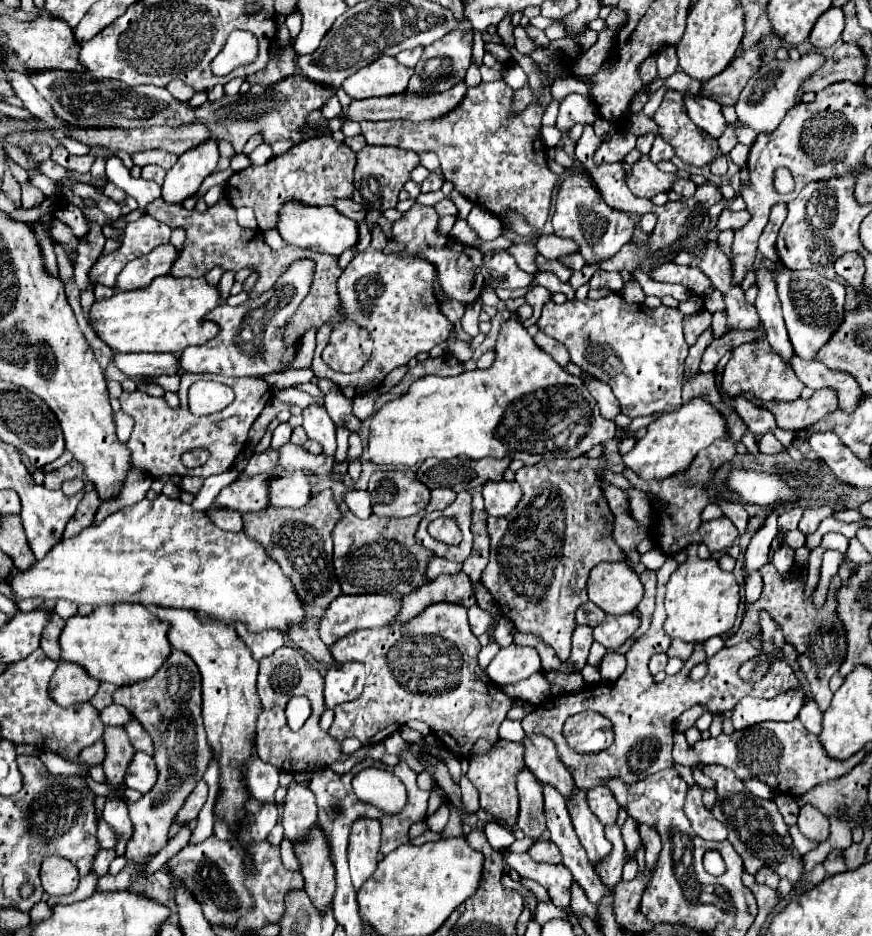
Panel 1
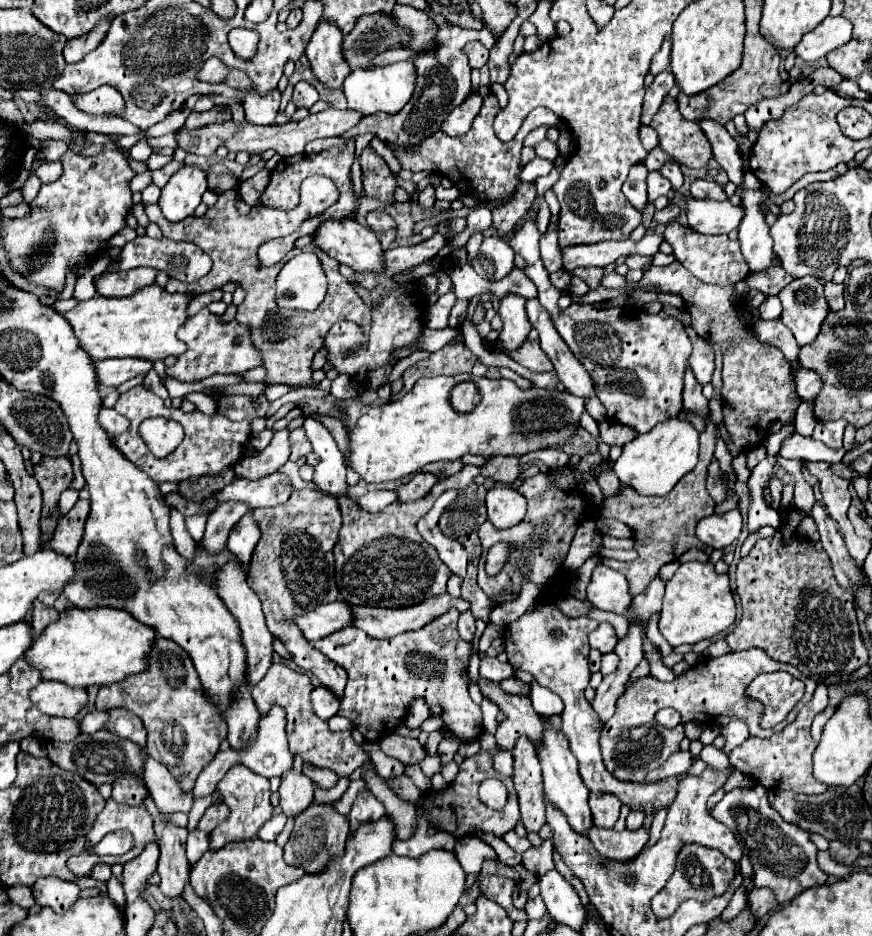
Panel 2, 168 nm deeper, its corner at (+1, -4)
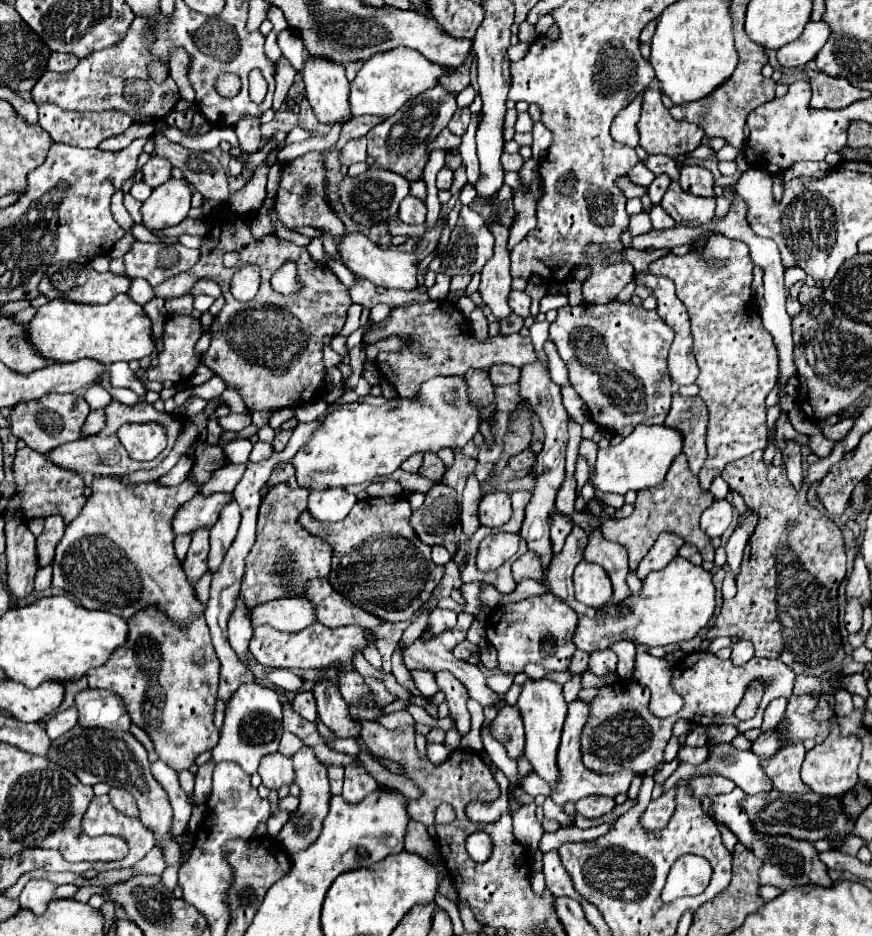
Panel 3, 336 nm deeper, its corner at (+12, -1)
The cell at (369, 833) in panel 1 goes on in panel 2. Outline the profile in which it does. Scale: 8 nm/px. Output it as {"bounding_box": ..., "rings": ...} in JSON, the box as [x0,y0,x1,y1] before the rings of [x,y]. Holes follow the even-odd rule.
{"bounding_box":[348,792,384,832],"rings":[[[362,792],[358,800],[352,804],[352,812],[348,814],[350,832],[360,828],[366,822],[378,822],[384,816],[382,804],[372,796],[372,792]]]}

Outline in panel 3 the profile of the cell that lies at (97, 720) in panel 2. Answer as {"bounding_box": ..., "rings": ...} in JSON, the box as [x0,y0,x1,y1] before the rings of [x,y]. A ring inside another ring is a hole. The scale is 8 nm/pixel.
{"bounding_box":[45,707,77,739],"rings":[[[69,707],[69,709],[57,711],[55,715],[51,715],[45,721],[45,731],[47,731],[47,735],[51,739],[57,739],[63,733],[67,733],[69,729],[73,729],[75,725],[77,725],[77,709],[75,707]]]}

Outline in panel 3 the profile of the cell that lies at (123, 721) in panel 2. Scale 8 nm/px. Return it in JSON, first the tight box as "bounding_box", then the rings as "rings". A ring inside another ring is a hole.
{"bounding_box":[75,689,131,731],"rings":[[[105,689],[79,691],[75,695],[75,707],[79,711],[79,725],[81,727],[127,731],[131,725],[131,719],[127,715],[123,699],[111,691],[105,691]]]}

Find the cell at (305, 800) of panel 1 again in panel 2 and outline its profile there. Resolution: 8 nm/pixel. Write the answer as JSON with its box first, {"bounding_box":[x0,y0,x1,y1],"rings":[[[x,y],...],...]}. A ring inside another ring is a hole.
{"bounding_box":[278,770,314,818],"rings":[[[294,770],[282,776],[282,784],[278,792],[280,792],[280,808],[288,818],[296,818],[314,802],[312,780]]]}

